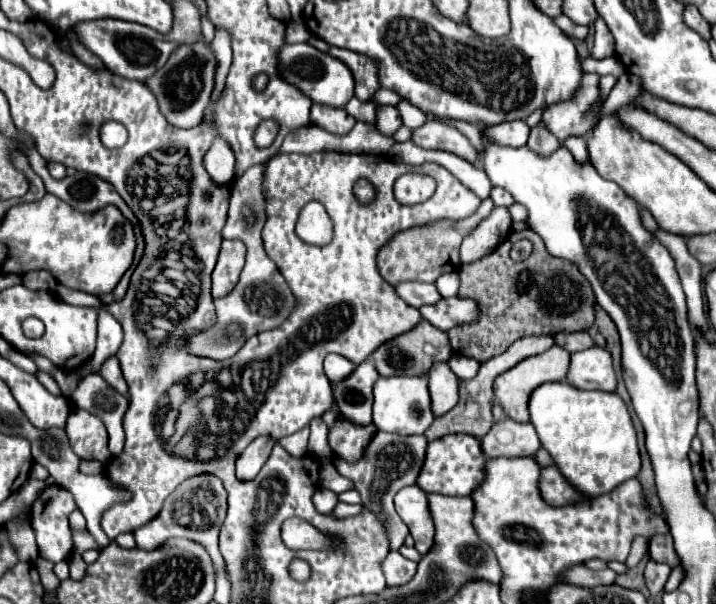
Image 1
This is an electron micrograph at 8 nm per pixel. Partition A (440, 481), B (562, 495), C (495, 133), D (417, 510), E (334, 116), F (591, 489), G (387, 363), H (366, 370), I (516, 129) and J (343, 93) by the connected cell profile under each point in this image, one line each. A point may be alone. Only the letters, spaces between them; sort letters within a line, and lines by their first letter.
A
B
C I
D
E
F
G
H
J

